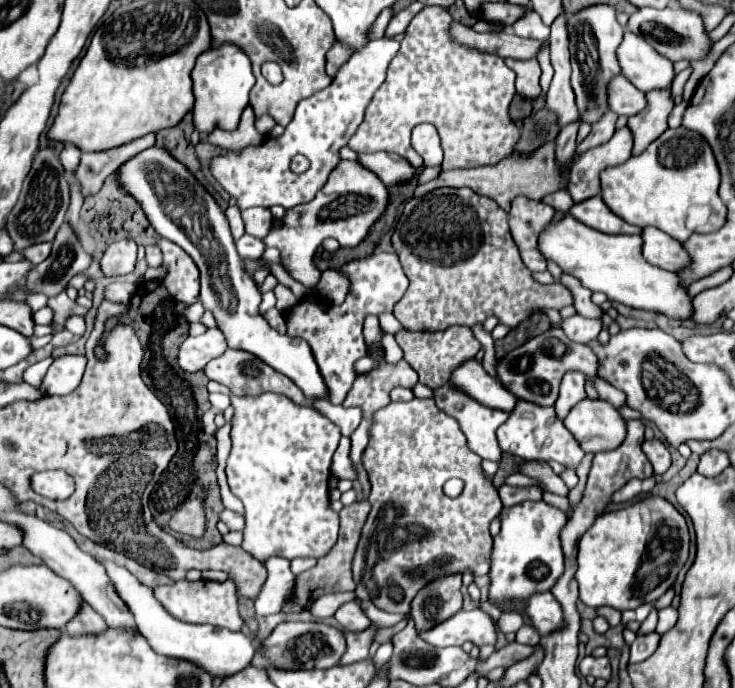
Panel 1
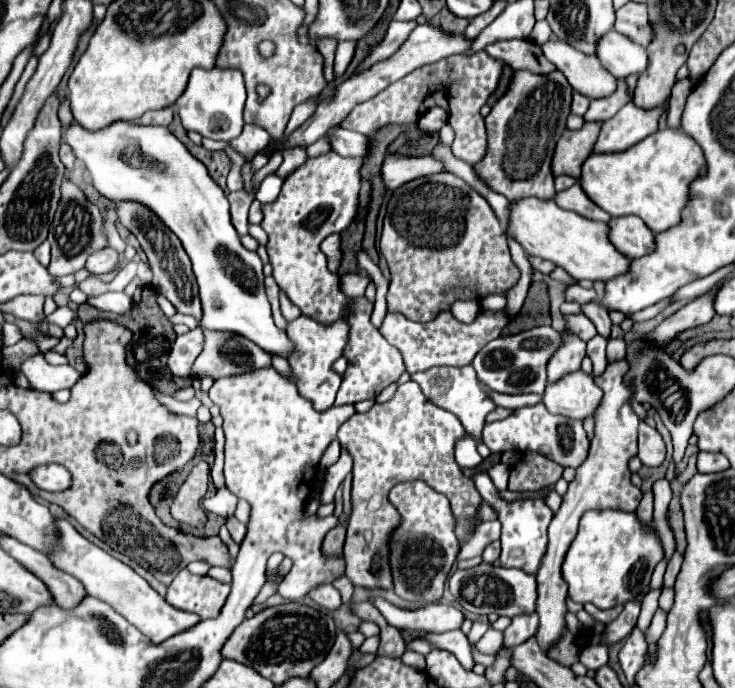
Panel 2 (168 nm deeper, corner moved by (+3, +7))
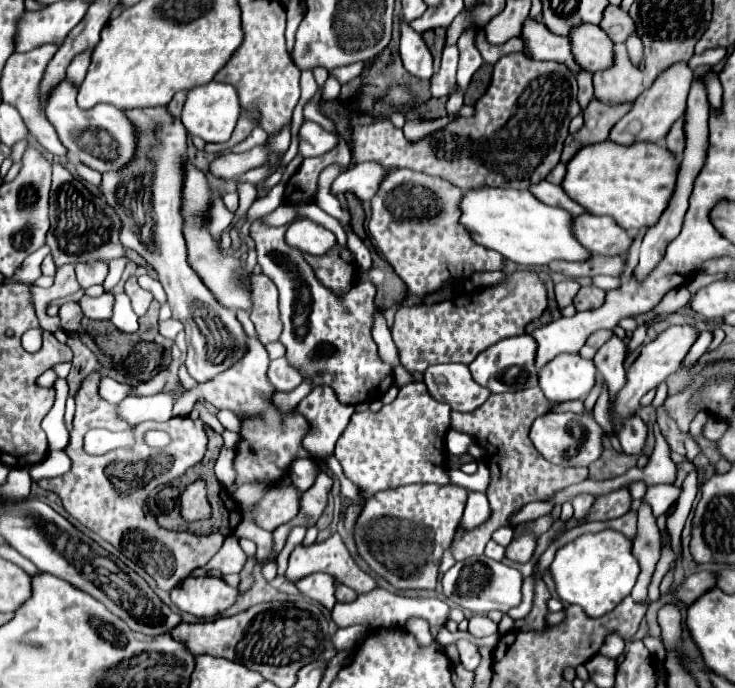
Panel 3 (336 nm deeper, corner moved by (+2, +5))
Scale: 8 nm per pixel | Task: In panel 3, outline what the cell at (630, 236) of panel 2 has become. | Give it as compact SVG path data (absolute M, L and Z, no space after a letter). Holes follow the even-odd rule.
M583 214L583 218L575 218L575 236L583 242L583 246L587 246L587 250L601 256L625 256L633 244L633 234L621 228L611 216Z

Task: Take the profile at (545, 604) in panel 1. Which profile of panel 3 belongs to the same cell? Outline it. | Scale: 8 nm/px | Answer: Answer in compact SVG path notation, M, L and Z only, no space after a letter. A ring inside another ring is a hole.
M481 556L481 558L467 558L463 562L457 562L451 570L447 570L443 576L443 594L453 606L459 606L473 614L487 614L491 610L499 610L507 614L523 600L521 584L523 584L523 576L519 570L503 562L491 560L487 556Z

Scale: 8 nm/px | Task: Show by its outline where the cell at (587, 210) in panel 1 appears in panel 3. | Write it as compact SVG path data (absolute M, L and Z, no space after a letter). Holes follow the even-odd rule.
M539 182L539 186L531 186L531 192L545 204L549 206L557 206L563 208L567 212L571 212L573 216L583 216L587 210L583 206L579 206L575 200L571 200L567 196L567 192L561 186L555 186L551 182Z

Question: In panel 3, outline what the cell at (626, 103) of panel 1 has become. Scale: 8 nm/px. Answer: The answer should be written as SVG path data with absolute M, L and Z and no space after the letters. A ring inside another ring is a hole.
M527 20L527 26L523 26L523 34L521 34L525 46L527 46L527 54L535 60L551 60L557 64L567 66L573 74L583 72L585 68L579 66L579 62L573 56L571 50L571 38L569 36L557 36L551 34L547 30L547 26L543 26L543 22L535 22L535 20Z

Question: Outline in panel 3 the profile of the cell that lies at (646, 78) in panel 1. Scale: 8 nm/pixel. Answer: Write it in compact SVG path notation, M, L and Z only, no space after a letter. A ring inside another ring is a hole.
M579 26L575 34L571 34L575 58L589 72L607 70L615 62L615 44L599 26Z

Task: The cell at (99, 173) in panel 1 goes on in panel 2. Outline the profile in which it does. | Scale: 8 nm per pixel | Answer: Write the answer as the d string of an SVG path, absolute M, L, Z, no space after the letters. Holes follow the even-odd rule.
M174 106L162 108L162 110L154 110L154 112L146 112L136 122L138 124L162 124L162 126L168 126L172 120L174 120Z

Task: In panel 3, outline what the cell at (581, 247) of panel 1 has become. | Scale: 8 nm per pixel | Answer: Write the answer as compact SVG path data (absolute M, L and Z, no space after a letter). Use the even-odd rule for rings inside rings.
M469 190L461 202L461 222L471 230L475 242L503 254L507 260L525 266L547 266L551 260L585 262L593 254L573 234L575 218L567 210L551 208L537 200L529 190Z

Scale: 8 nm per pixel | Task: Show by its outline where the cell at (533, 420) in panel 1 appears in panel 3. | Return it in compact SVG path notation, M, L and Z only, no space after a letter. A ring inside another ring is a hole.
M573 412L543 414L543 416L535 418L535 422L531 424L529 438L545 460L559 464L559 466L589 466L603 452L601 426L595 420L591 420L583 414L573 414Z

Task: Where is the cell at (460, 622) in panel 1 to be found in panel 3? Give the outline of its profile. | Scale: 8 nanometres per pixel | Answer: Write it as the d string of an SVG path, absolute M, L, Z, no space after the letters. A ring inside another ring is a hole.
M375 588L367 594L359 594L357 600L353 602L337 602L331 612L331 618L339 628L347 628L353 624L361 624L369 630L393 628L393 626L405 626L409 618L423 618L429 622L429 626L442 627L449 620L449 606L439 598L405 598L405 596L387 592L383 588Z

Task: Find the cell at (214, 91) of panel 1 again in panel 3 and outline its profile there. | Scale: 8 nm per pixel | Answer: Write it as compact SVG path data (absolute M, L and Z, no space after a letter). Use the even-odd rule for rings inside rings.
M211 80L207 84L187 90L181 122L191 136L199 136L205 142L227 142L231 138L231 132L237 126L239 116L241 116L241 102L239 102L237 88Z

